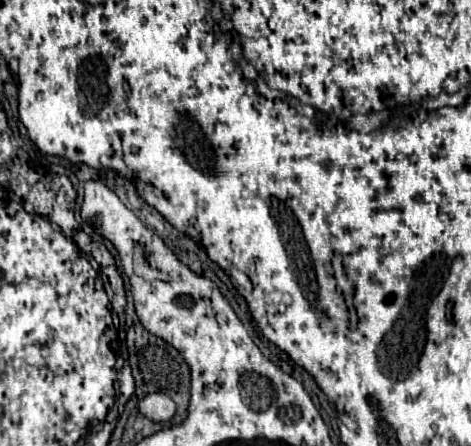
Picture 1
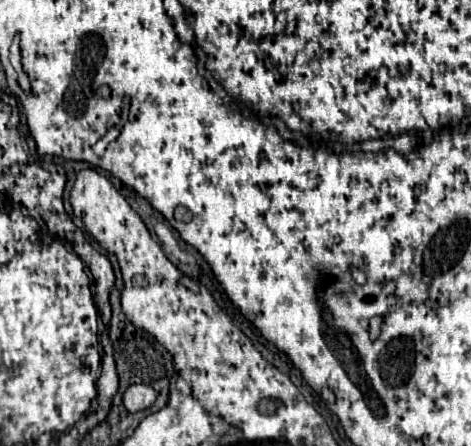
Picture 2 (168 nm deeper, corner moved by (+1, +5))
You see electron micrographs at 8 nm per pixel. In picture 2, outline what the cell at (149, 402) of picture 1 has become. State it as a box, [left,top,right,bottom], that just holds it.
[123,384,155,412]

